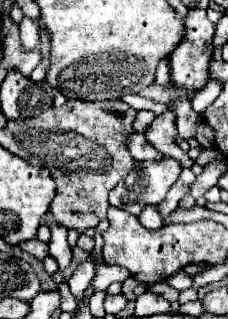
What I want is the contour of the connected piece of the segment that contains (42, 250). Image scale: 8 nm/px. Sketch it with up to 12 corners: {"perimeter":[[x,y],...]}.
{"perimeter":[[38,238],[20,244],[24,252],[44,260],[48,246]]}

